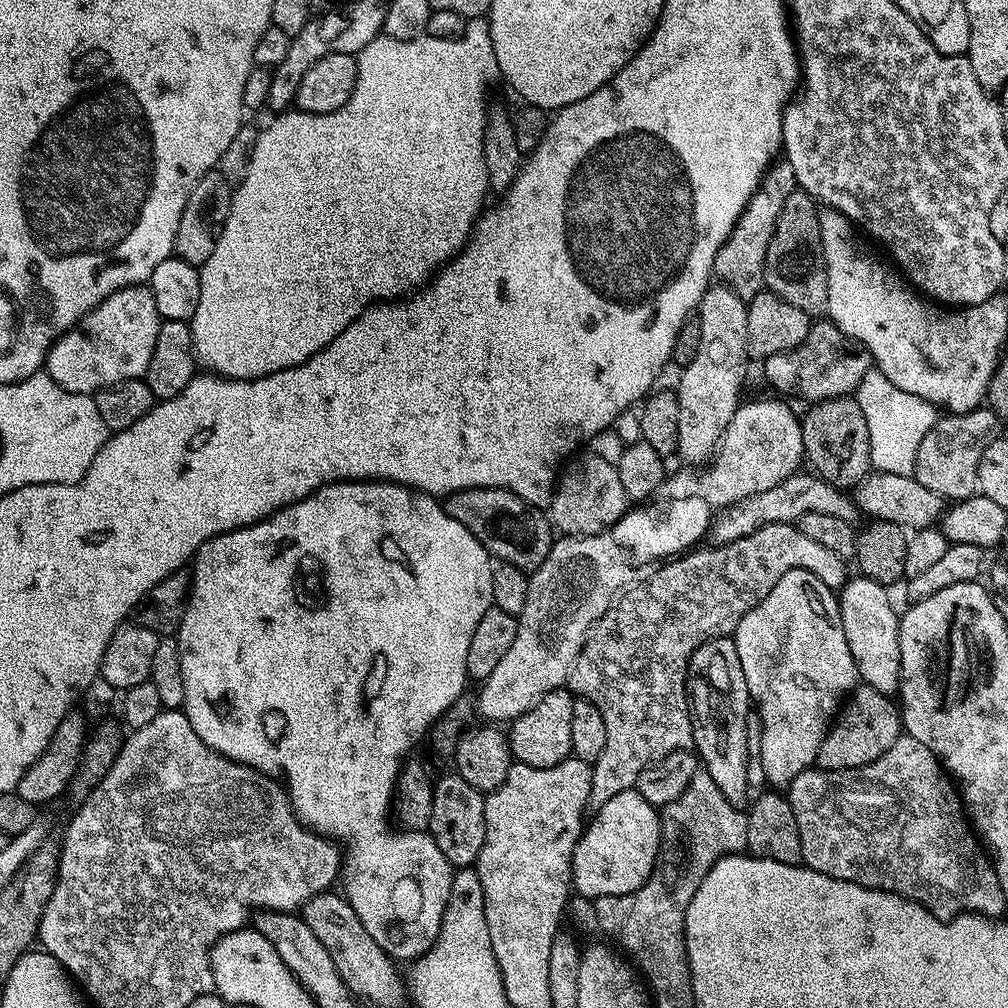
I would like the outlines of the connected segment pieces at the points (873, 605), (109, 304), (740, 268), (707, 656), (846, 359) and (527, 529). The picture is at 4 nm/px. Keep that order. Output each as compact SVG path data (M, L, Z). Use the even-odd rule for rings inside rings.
M853 575L844 581L839 589L840 617L842 630L846 630L846 642L854 658L857 677L874 690L895 693L900 686L900 616L892 609L892 600L888 597L889 589L883 584L874 582L869 576Z
M151 287L119 288L117 292L110 294L110 298L106 298L99 304L94 311L86 313L76 327L52 341L46 361L48 377L68 392L85 394L95 394L102 388L110 387L114 382L141 379L150 366L150 358L154 354L154 342L158 338L161 323L158 306L154 306L154 294Z
M780 158L760 177L760 185L742 210L738 222L732 228L728 241L722 245L716 255L715 275L738 293L744 301L750 301L758 293L765 291L764 263L766 250L770 246L770 238L774 234L774 226L778 222L778 214L782 214L782 202L791 192L797 191L794 170L788 161Z
M717 636L705 640L696 649L690 665L690 711L694 717L694 752L703 771L708 772L710 778L714 778L714 786L722 790L728 801L737 806L743 805L744 791L750 787L746 742L750 697L746 674L742 674L742 662L738 662L735 639Z
M820 319L813 323L806 338L794 350L779 352L762 362L764 376L778 391L805 396L808 402L851 397L866 374L873 371L872 355L831 320Z
M464 488L460 492L451 492L448 496L443 497L442 503L446 514L450 514L450 518L462 522L462 526L466 526L466 530L470 530L470 534L474 534L474 538L478 538L478 542L482 542L488 555L499 563L513 564L523 568L529 574L543 566L554 543L553 529L543 511L533 508L531 504L518 498L514 493L507 492L505 488Z

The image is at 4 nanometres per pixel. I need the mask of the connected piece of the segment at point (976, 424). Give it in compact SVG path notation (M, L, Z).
M987 406L963 414L948 414L937 419L919 447L915 479L922 486L926 486L926 490L934 490L936 494L952 502L977 495L978 466L986 446L997 439L996 424L998 425L998 417Z

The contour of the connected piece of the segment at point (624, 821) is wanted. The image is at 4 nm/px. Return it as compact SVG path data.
M627 788L622 794L614 794L606 803L595 809L596 817L587 821L586 827L572 851L571 887L581 897L625 896L637 892L656 871L660 859L660 821L661 813L657 805L646 802L636 788Z

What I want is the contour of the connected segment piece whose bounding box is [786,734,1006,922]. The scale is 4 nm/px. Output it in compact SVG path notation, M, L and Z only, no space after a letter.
M902 734L893 742L890 750L886 750L886 754L882 754L874 762L861 768L845 768L843 772L830 772L827 768L819 766L807 768L802 774L798 774L792 779L792 783L786 789L786 795L794 810L794 822L800 839L800 860L815 872L821 872L830 878L861 884L867 888L881 888L884 892L897 892L900 896L905 896L907 900L914 900L921 904L923 908L927 908L945 922L951 920L953 916L961 914L979 914L989 918L1003 917L1000 915L1004 912L1006 898L1002 894L1002 886L998 882L996 865L990 859L989 853L982 847L981 841L974 835L973 829L966 819L966 809L958 795L957 785L944 771L940 761L936 759L936 755L930 750L926 750L926 746L922 746L922 742L918 742L918 738Z

